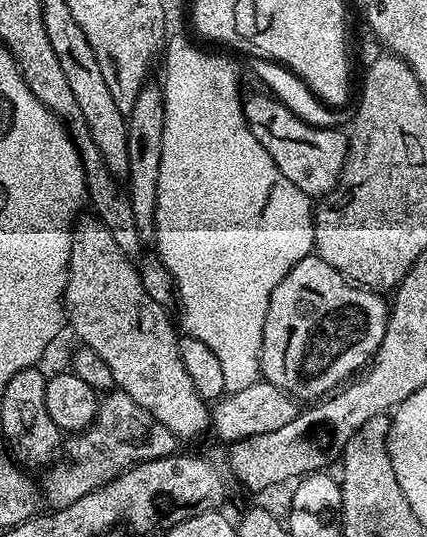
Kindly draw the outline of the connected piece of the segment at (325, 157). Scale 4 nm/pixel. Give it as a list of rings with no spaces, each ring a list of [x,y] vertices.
[[[268,92],[253,94],[244,99],[245,123],[251,128],[251,136],[267,148],[267,156],[275,160],[279,172],[310,196],[324,196],[335,188],[349,154],[349,136],[344,129],[312,127],[292,114],[287,107]]]

